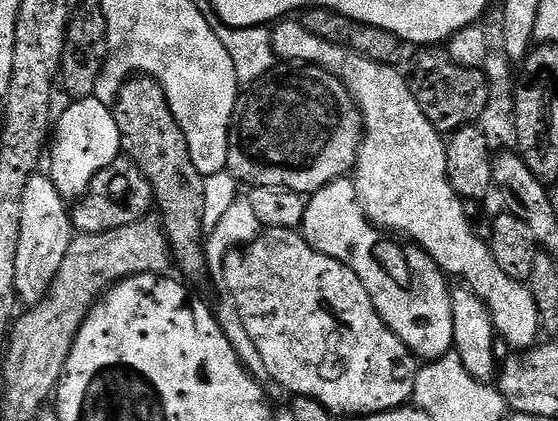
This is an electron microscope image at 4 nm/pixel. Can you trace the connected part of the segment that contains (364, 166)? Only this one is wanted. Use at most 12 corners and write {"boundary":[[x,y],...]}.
{"boundary":[[299,20],[278,59],[322,66],[365,122],[355,167],[374,226],[483,300],[510,351],[542,333],[447,176],[408,77]]}

